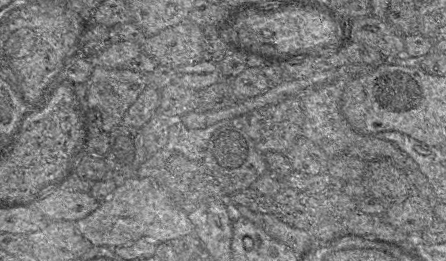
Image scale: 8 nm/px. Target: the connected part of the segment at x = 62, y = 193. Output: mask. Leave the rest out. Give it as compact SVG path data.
M60 188L41 199L35 206L48 221L71 221L77 223L100 206L89 193Z

